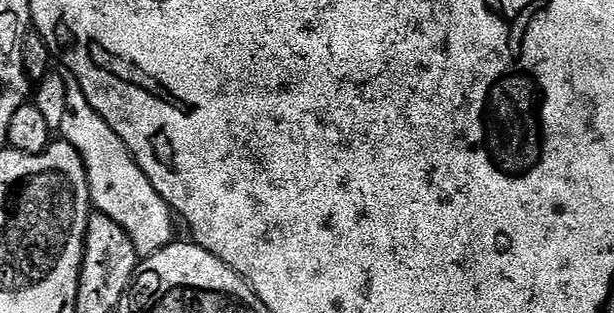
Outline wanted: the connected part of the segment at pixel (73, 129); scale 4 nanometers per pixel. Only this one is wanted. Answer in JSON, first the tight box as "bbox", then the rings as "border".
{"bbox":[61,78,176,257],"border":[[[73,78],[67,79],[67,100],[65,101],[65,121],[61,121],[62,142],[73,145],[87,170],[87,184],[91,194],[91,206],[98,214],[109,217],[129,233],[133,249],[140,257],[146,257],[165,249],[176,238],[176,216],[171,206],[153,189],[149,177],[137,165],[129,153],[125,141],[109,129],[109,125],[85,101],[85,93]]]}

